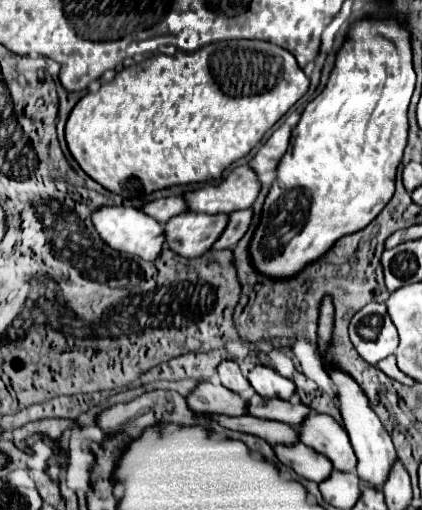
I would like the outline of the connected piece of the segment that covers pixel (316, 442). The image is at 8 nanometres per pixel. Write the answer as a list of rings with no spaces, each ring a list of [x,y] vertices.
[[[312,412],[298,426],[298,436],[302,436],[302,444],[328,456],[336,470],[354,472],[356,454],[352,450],[346,430],[332,416]]]

